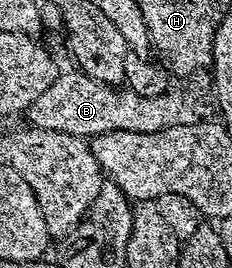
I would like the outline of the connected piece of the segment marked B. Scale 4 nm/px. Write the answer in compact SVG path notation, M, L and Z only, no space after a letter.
M72 69L70 73L57 74L48 90L29 106L26 113L33 128L65 133L70 139L91 139L108 132L164 131L168 127L183 127L184 124L196 124L200 121L198 109L186 93L168 89L154 97L138 96L129 89L120 90L101 85L76 69Z

